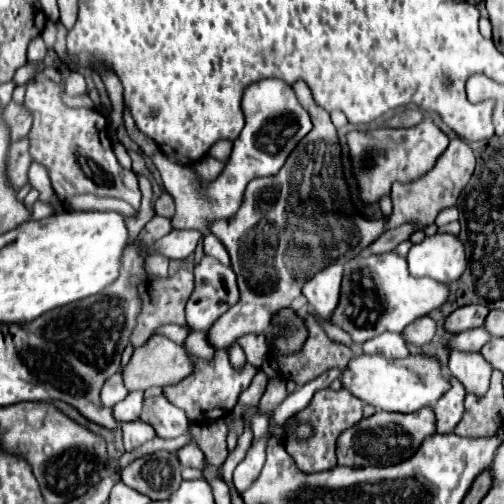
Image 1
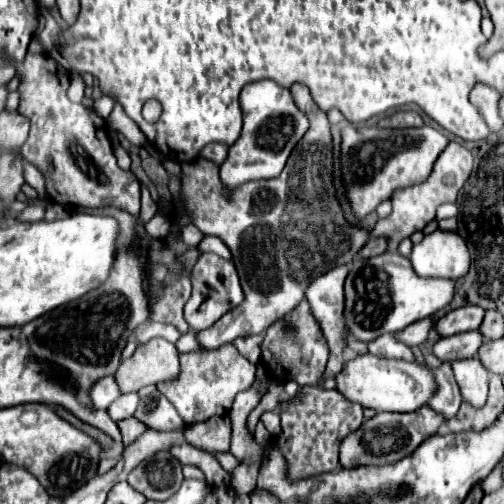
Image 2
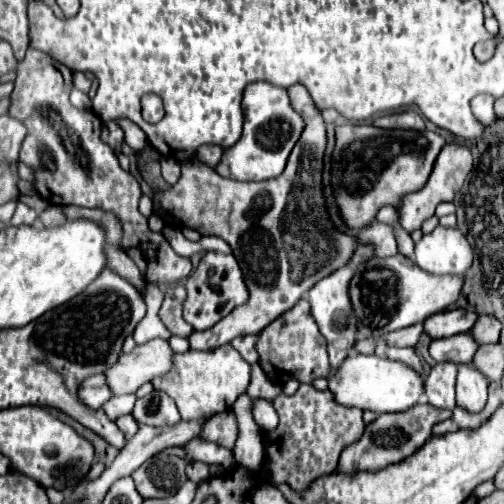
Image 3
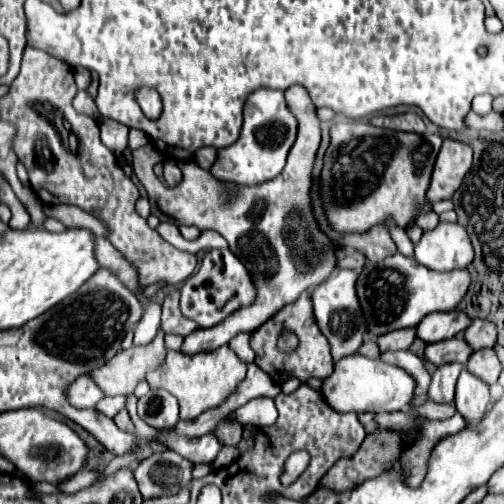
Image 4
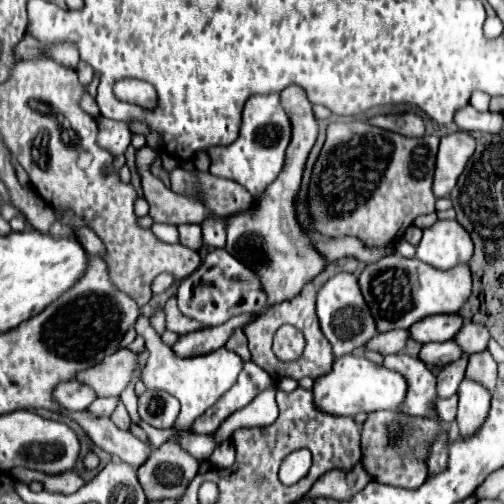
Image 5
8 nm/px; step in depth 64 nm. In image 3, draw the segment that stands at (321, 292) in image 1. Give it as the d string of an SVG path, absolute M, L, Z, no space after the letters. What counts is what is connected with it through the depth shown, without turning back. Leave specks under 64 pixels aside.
M342 266L342 268L334 270L330 276L318 280L308 292L308 302L312 306L312 316L314 316L320 332L328 340L330 374L336 374L336 370L344 362L348 350L354 346L354 338L356 338L356 326L348 322L350 320L350 312L352 312L352 308L348 304L348 280L350 278L352 278L352 268L350 266Z

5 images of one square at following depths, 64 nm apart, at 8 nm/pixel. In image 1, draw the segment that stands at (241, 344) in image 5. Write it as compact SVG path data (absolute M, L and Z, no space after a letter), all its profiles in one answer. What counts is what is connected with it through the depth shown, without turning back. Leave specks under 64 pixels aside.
M246 334L240 338L240 344L246 352L246 360L260 368L262 362L268 358L268 344L266 344L266 336L264 334Z

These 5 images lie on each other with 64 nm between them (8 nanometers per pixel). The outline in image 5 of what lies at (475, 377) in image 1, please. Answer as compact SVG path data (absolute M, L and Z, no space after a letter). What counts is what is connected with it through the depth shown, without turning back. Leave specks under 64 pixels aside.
M464 378L458 388L456 420L460 426L460 434L470 436L472 432L476 432L476 428L488 414L488 408L490 408L490 392L482 384Z

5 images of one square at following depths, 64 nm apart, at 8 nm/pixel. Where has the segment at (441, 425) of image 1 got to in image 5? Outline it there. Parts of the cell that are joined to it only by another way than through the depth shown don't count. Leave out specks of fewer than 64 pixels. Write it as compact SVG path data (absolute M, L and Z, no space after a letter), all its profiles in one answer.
M466 358L464 360L456 360L452 364L446 364L440 368L438 376L436 376L436 394L438 398L450 398L456 394L460 380L464 378L464 370L466 370Z

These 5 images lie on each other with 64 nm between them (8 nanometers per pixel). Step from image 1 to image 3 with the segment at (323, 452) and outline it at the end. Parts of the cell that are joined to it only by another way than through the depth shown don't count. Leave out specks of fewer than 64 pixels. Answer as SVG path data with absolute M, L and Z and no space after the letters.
M300 384L296 394L280 394L272 404L278 406L280 424L276 430L264 434L264 468L272 468L272 480L288 482L292 488L306 488L314 478L336 472L340 452L352 440L358 440L364 430L360 408L342 406L330 390L320 392L312 384Z

